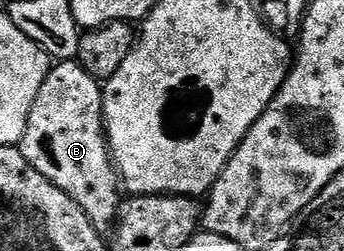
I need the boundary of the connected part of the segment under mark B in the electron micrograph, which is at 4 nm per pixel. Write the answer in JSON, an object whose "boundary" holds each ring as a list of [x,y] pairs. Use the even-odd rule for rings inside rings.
{"boundary":[[[75,60],[56,63],[41,82],[33,110],[29,114],[21,151],[29,166],[49,178],[53,186],[69,194],[69,198],[73,198],[73,202],[81,206],[81,210],[96,228],[103,230],[106,229],[106,224],[107,227],[114,225],[121,203],[121,181],[115,162],[111,159],[111,150],[107,147],[107,130],[103,126],[103,89],[100,81],[94,80]]]}

